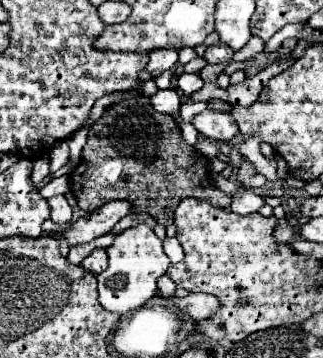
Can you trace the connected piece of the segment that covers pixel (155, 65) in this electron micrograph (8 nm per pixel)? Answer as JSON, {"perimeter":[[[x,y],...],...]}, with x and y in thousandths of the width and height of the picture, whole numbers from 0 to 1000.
{"perimeter":[[[511,134],[467,140],[467,145],[461,145],[455,201],[480,218],[480,212],[492,212],[498,201],[523,196],[536,179],[548,179],[548,140],[511,140]]]}

